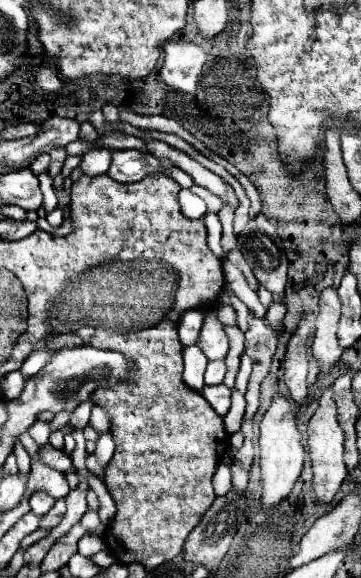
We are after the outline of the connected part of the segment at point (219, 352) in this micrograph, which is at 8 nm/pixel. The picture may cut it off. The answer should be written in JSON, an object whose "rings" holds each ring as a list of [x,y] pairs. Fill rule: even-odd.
{"rings":[[[215,315],[205,317],[205,325],[201,329],[201,337],[197,345],[203,349],[207,359],[225,359],[229,351],[229,341],[225,335],[225,327]]]}

